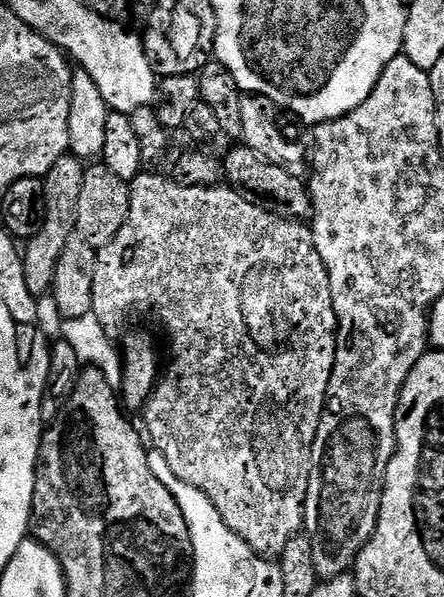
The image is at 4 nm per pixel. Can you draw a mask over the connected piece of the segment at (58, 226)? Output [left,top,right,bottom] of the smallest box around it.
[21,154,84,298]

